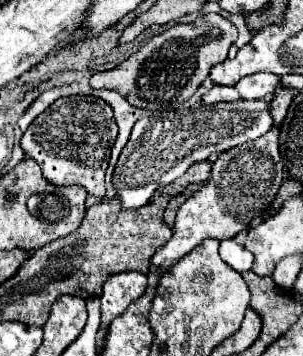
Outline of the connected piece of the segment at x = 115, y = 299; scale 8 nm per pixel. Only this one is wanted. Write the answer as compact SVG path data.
M124 272L116 274L106 280L104 292L100 296L102 300L102 326L98 332L98 340L106 336L108 324L126 310L128 304L132 304L136 298L144 294L146 288L146 274L140 272Z

